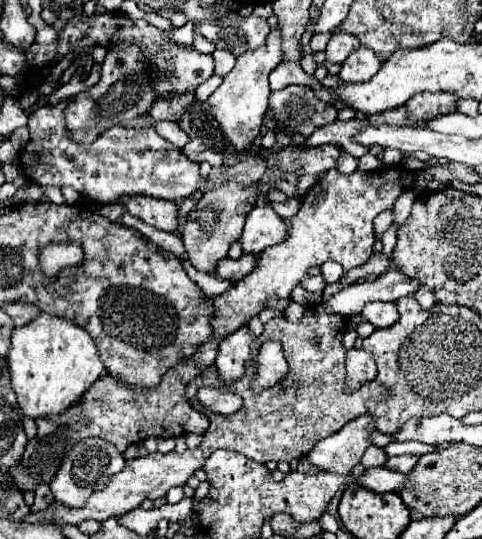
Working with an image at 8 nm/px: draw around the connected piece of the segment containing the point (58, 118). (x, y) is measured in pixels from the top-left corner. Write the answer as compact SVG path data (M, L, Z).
M60 100L56 106L46 104L30 114L30 120L28 120L30 142L22 150L22 166L24 166L24 174L32 182L36 182L40 186L72 186L82 196L96 200L100 204L112 204L124 194L146 194L152 198L180 202L180 200L188 198L192 192L198 192L202 186L210 188L208 182L202 182L202 178L198 174L198 164L188 160L176 146L172 146L170 142L160 138L148 124L138 126L138 128L116 126L116 128L110 128L108 132L100 134L90 144L76 142L70 136L70 132L66 128L66 120L64 120L64 110L66 110L68 102L70 100Z

